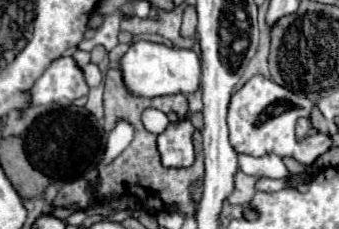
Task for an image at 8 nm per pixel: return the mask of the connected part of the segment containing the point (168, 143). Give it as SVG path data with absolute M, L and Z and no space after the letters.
M184 119L180 123L172 123L164 133L158 135L158 151L166 167L190 167L194 163L192 133L194 125Z

